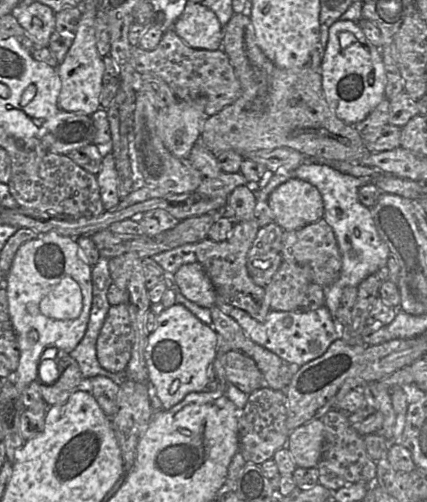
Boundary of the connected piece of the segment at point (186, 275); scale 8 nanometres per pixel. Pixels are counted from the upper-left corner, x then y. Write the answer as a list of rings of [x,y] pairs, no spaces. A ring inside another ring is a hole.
[[[198,262],[182,265],[173,276],[165,272],[163,281],[174,282],[184,297],[201,307],[210,309],[216,305],[215,289]]]

